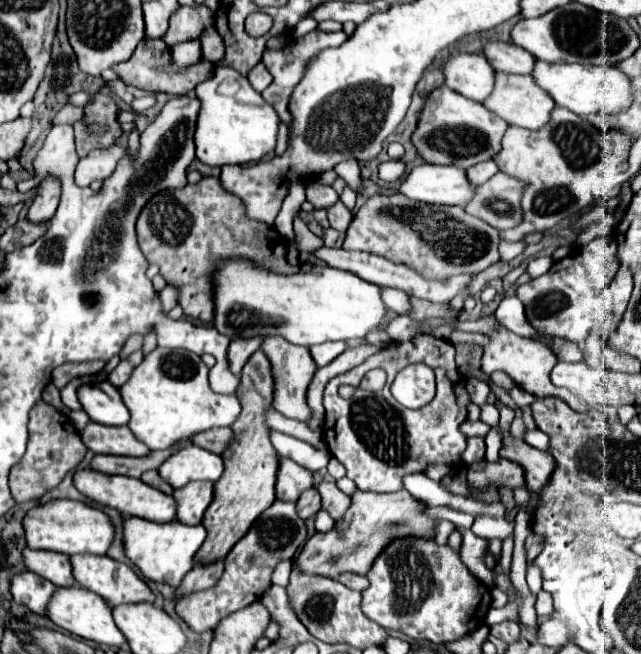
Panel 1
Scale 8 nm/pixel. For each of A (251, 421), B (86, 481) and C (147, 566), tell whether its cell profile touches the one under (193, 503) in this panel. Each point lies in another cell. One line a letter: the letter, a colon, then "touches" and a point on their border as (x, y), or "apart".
A: touches (209, 503)
B: touches (176, 505)
C: touches (187, 524)

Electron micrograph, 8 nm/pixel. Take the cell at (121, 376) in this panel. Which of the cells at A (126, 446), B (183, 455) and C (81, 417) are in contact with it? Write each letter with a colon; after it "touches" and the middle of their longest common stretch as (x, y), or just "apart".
A: apart
B: apart
C: apart

